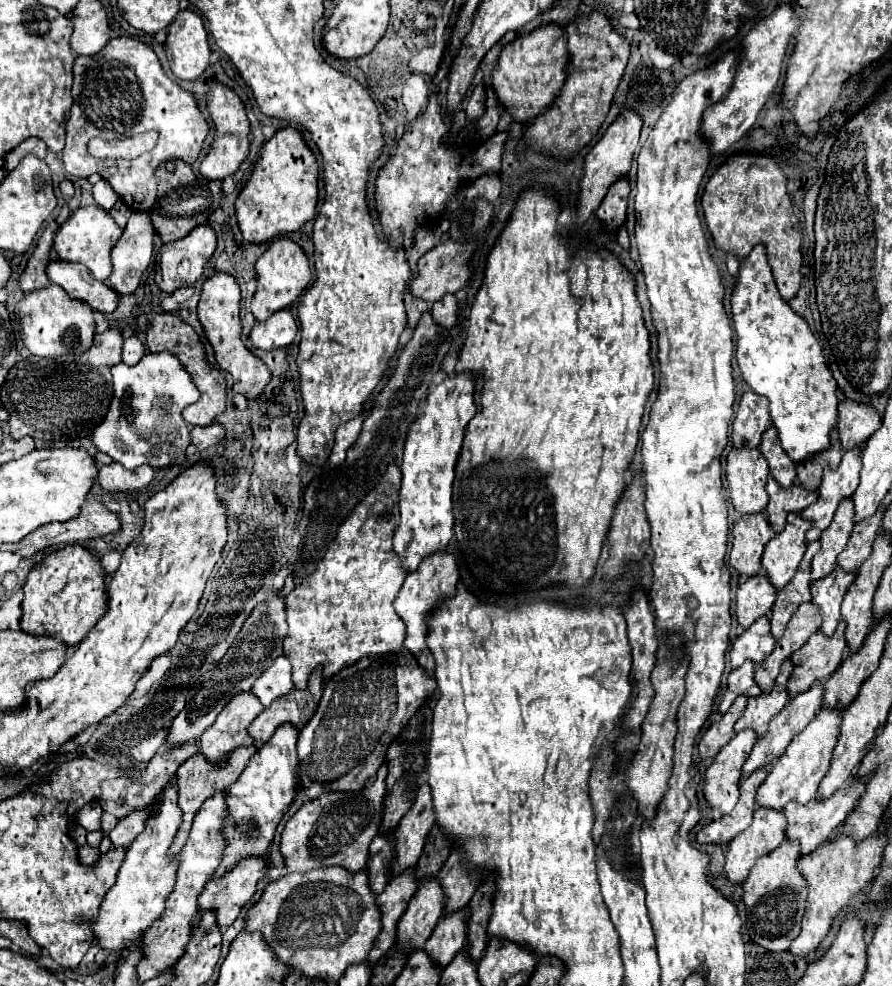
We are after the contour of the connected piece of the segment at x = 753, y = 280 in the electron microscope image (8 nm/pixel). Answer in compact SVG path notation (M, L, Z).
M756 245L740 265L740 277L736 281L736 289L732 295L732 319L738 335L736 361L740 365L742 377L754 389L754 393L770 401L772 425L778 431L786 455L794 463L802 463L826 451L830 445L830 433L838 423L838 385L826 363L822 347L816 341L814 333L810 331L808 323L800 315L796 315L790 309L790 305L780 297L766 259L764 245Z

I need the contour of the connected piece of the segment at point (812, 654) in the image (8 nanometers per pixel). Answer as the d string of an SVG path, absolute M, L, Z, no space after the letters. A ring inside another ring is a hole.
M842 623L830 639L826 639L820 631L810 635L804 647L790 657L794 669L788 679L788 699L808 691L816 681L828 679L840 667L844 655L846 637L842 635Z

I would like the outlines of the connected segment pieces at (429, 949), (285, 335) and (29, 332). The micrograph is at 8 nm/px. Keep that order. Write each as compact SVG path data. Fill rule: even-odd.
M462 911L462 915L454 915L454 919L440 919L430 939L426 941L424 951L440 969L444 969L464 945L466 945L466 911Z
M286 309L278 311L278 315L272 315L266 323L256 323L250 333L250 341L256 349L274 351L292 345L296 339L296 331L298 325L292 313Z
M54 283L46 289L28 293L22 301L18 301L16 317L22 325L22 341L32 355L54 359L62 355L82 355L92 347L92 339L96 333L92 307L70 299L66 291L62 291L62 287Z

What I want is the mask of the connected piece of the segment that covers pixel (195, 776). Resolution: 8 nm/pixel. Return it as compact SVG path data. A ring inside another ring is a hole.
M256 745L254 747L240 747L238 751L234 751L234 755L230 755L230 759L226 759L226 763L222 763L222 767L214 767L214 763L206 763L206 757L202 753L192 755L190 759L186 759L182 763L182 767L178 769L178 779L176 779L176 791L178 791L178 807L182 809L182 825L178 835L174 837L174 843L170 847L170 859L172 855L178 855L188 839L188 833L192 829L192 819L198 813L200 805L212 797L214 793L222 793L228 791L228 787L240 777L240 773L244 771L246 763L250 761L250 757L256 753Z

